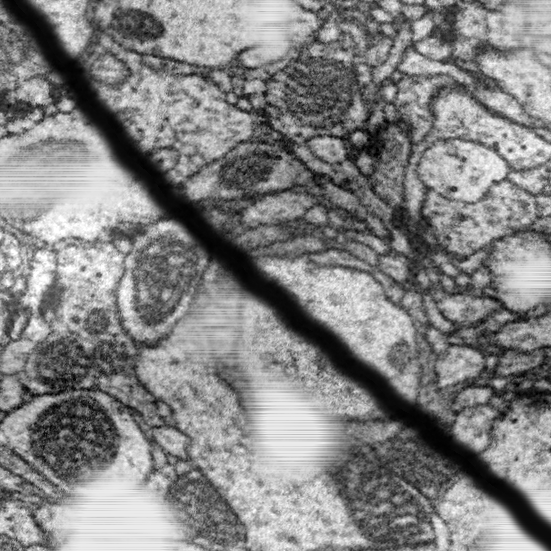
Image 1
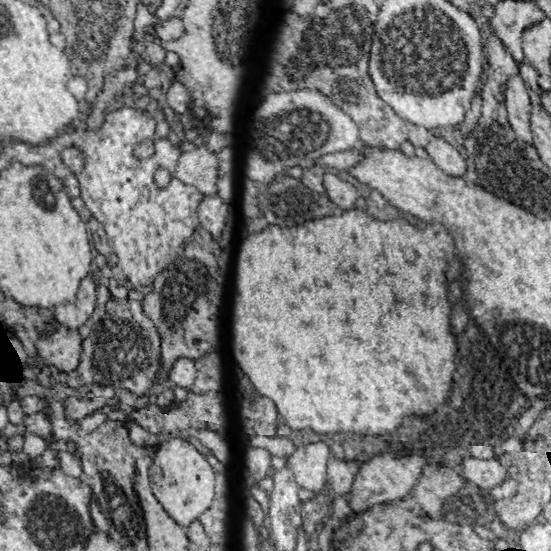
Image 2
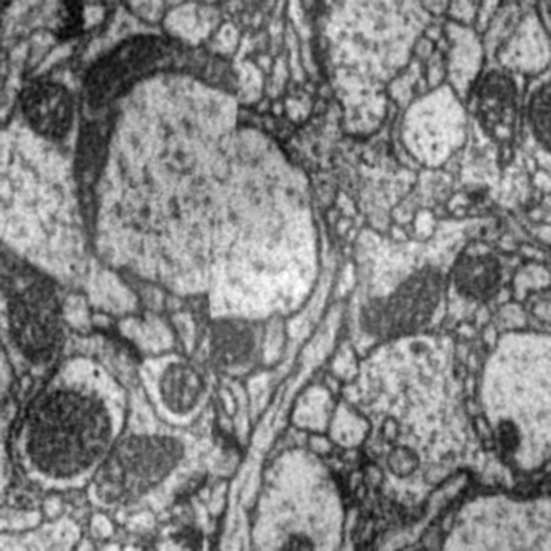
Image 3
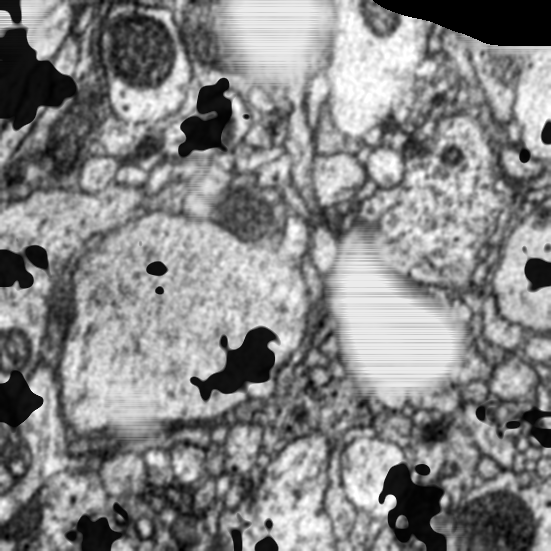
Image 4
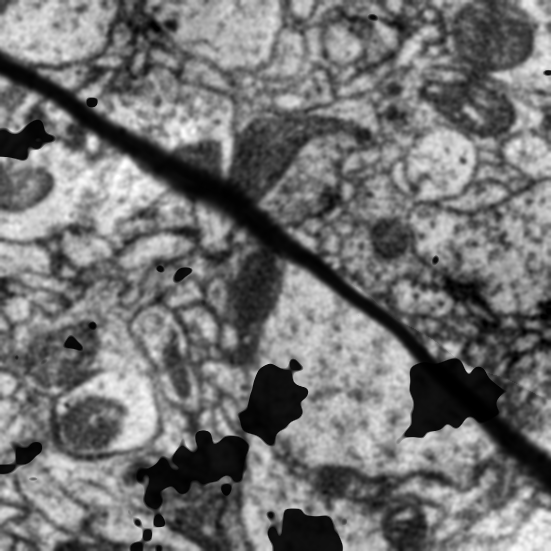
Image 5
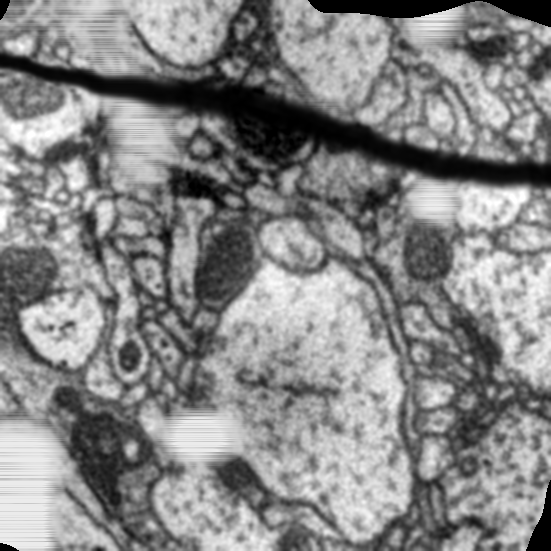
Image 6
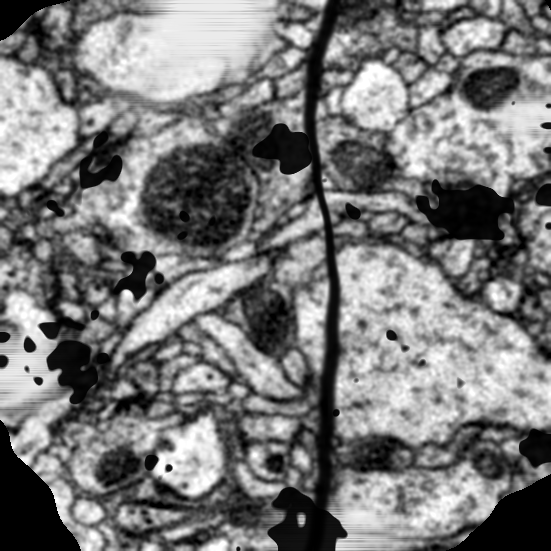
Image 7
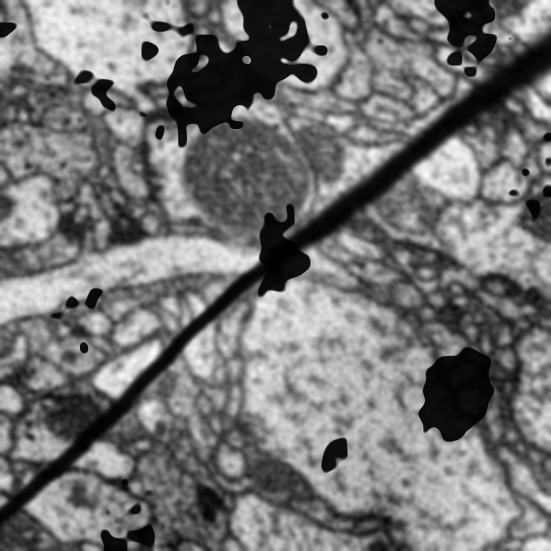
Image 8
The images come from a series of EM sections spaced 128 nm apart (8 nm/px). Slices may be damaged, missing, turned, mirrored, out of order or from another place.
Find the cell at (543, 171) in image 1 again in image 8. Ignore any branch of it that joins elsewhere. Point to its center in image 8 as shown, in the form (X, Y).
(487, 148)

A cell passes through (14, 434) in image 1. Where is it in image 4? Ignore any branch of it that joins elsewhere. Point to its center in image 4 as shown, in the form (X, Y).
(147, 73)

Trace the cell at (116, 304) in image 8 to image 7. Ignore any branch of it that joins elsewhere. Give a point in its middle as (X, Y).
(170, 368)

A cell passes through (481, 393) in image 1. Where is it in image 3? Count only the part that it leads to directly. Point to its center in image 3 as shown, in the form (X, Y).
(223, 43)

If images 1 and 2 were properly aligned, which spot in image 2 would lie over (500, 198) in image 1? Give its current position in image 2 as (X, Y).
(214, 519)

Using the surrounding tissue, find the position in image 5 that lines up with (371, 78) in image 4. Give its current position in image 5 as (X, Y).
(99, 187)

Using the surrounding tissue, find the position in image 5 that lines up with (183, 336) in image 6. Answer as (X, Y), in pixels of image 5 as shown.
(237, 366)

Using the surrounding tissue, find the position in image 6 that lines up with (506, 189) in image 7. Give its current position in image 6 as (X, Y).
(509, 381)

